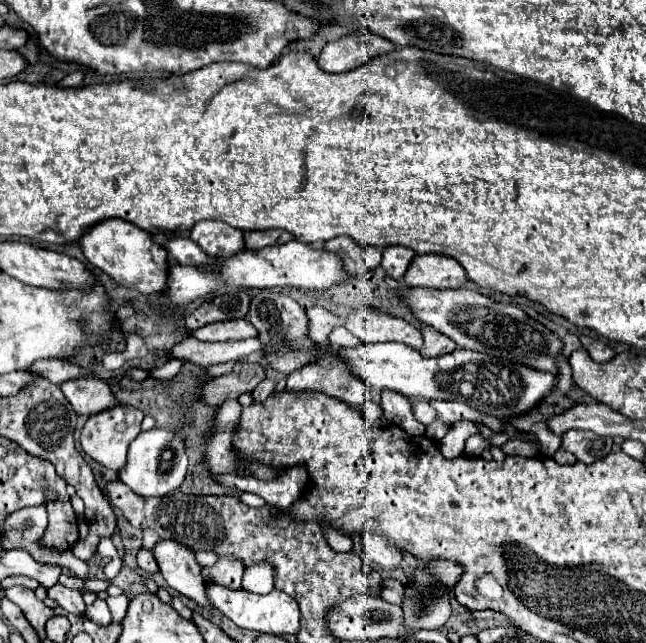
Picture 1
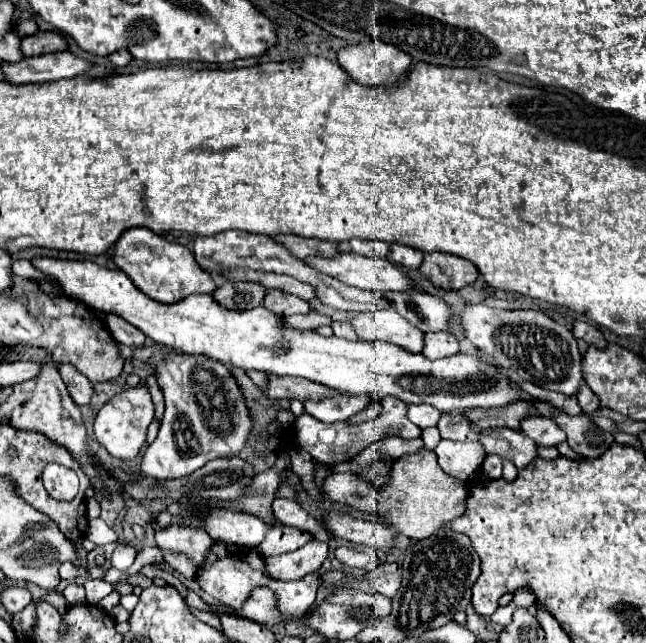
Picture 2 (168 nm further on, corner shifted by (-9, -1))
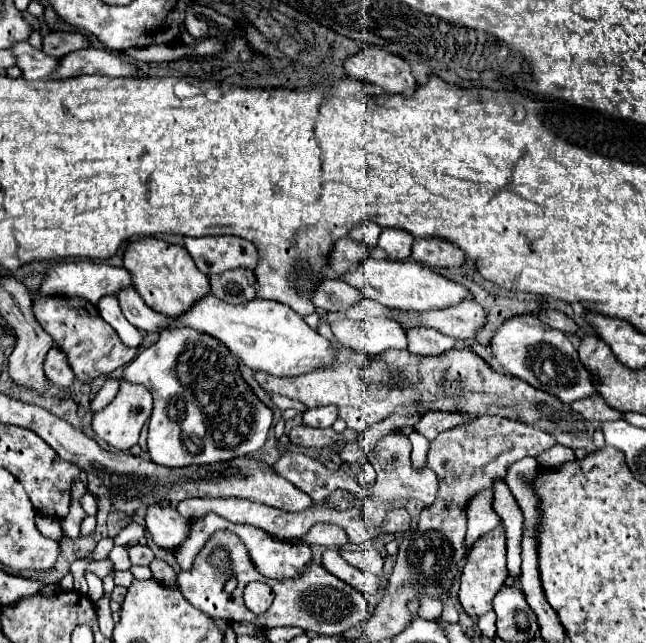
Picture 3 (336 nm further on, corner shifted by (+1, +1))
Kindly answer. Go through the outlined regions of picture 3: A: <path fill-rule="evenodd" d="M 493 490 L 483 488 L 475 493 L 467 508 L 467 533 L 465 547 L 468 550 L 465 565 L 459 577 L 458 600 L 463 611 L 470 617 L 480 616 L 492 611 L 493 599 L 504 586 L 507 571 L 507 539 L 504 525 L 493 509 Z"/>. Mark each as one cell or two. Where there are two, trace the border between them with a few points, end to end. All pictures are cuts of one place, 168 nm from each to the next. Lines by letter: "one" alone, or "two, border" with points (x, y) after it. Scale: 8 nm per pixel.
A: two, border (500, 524), (482, 534), (468, 550)

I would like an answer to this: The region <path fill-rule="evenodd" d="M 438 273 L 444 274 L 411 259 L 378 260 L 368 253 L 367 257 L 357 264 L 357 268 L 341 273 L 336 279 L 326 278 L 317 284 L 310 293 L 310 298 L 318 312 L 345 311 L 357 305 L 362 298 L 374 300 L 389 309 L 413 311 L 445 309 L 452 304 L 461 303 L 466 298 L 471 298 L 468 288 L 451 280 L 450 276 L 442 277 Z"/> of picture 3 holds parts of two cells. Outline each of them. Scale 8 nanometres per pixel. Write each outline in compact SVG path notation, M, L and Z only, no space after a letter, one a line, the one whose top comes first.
M368 253L367 257L357 264L357 268L345 271L337 278L360 291L363 298L374 300L389 309L432 311L445 309L452 304L461 303L466 298L471 298L468 288L451 280L450 276L442 277L438 273L444 274L411 259L378 260Z
M324 279L310 293L316 311L345 311L357 305L363 298L360 291L344 283L341 279Z

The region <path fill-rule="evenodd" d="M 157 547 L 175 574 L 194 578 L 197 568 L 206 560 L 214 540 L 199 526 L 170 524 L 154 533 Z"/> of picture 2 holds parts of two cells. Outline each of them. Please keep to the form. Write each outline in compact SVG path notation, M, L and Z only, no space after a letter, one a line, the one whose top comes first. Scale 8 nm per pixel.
M170 524L165 528L157 528L154 537L157 547L184 553L197 568L206 560L206 555L215 543L204 529L190 525Z
M160 548L164 557L164 564L170 565L173 568L175 574L181 574L185 578L194 578L197 573L197 567L194 562L189 559L184 553L173 552L172 550L164 550Z

